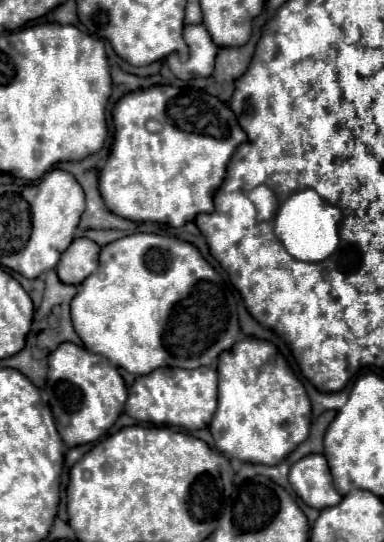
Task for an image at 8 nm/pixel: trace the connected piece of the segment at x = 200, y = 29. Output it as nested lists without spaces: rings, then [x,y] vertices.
[[[187,25],[183,29],[183,39],[189,47],[189,59],[167,61],[171,73],[177,79],[209,77],[213,73],[213,65],[215,65],[219,47],[211,41],[205,25]]]

